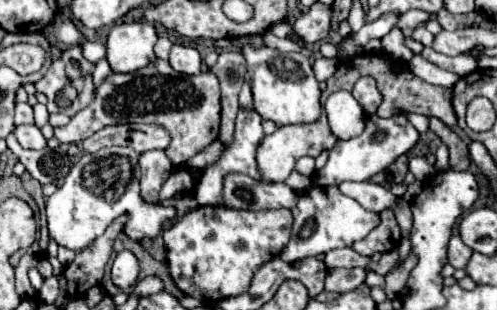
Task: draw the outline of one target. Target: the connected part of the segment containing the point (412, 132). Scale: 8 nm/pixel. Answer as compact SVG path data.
M370 115L366 119L366 131L354 139L338 141L328 155L328 163L318 171L316 185L340 185L342 181L368 181L372 175L384 171L392 165L400 155L408 153L420 139L420 133L412 127L406 115L382 119L378 115Z

